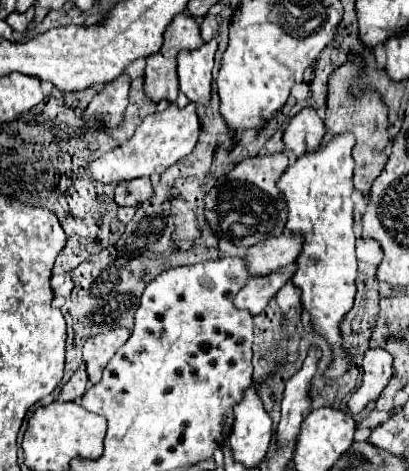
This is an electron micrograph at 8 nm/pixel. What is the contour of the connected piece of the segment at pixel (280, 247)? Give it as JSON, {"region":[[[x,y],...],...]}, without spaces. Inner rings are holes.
{"region":[[[285,230],[273,240],[263,240],[245,252],[245,262],[251,276],[265,276],[275,272],[279,266],[293,264],[301,252],[301,236],[293,236]]]}

